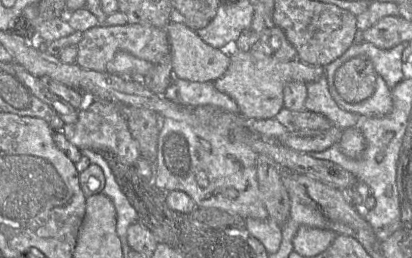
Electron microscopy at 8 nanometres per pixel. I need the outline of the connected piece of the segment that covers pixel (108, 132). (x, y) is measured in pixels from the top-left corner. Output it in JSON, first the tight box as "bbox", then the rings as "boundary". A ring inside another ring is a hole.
{"bbox":[62,98,141,166],"boundary":[[[88,98],[85,108],[78,110],[77,121],[64,125],[62,133],[70,143],[80,150],[111,151],[126,166],[133,166],[137,159],[141,157],[138,144],[132,137],[121,114],[120,104]]]}

